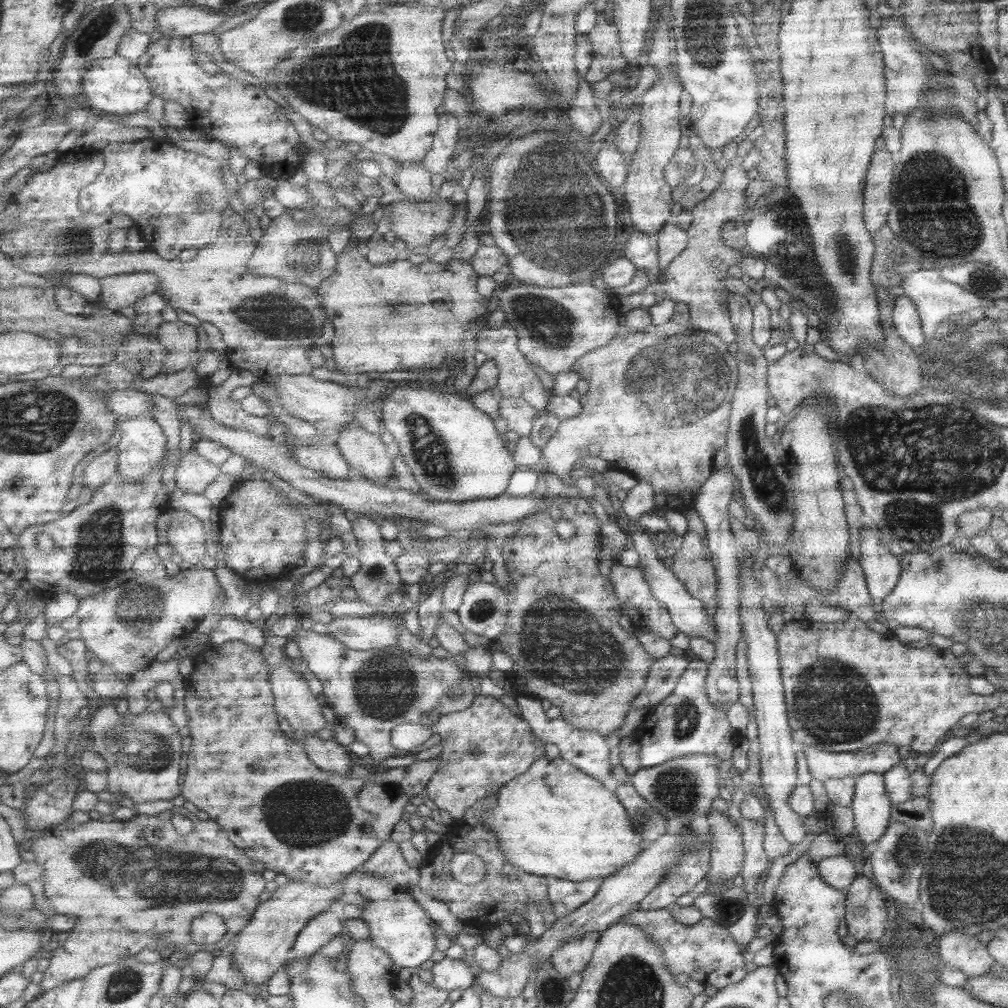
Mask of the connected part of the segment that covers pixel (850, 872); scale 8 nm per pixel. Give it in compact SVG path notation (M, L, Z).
M849 856L817 860L817 872L825 884L829 884L831 888L845 894L847 888L851 886L851 882L857 878L857 872L851 862L853 862L853 858L849 858Z

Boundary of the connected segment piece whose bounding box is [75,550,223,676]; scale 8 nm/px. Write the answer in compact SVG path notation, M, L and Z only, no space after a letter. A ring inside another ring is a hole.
M149 550L143 556L139 556L139 560L135 562L135 578L121 584L119 592L103 590L95 596L81 600L79 612L75 614L81 620L81 626L79 626L81 640L91 650L91 654L95 652L105 664L113 666L115 672L119 672L123 676L125 674L135 676L137 672L151 666L157 660L157 654L163 652L173 640L191 636L197 630L199 622L207 614L213 614L213 606L215 606L221 590L223 590L223 586L217 578L215 570L189 568L189 570L181 570L175 576L169 576L165 570L165 560L161 560L157 556L157 550Z

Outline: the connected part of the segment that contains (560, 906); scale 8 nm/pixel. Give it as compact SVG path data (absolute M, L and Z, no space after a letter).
M549 878L549 900L555 906L555 912L559 918L569 916L571 912L583 908L583 904L589 904L599 894L601 878L573 882L573 880L557 880Z

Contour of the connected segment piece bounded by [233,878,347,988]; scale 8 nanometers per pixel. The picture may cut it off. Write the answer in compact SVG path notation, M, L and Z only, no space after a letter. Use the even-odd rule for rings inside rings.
M347 878L331 884L331 886L317 886L309 882L287 882L281 888L277 888L271 896L271 900L263 902L253 920L235 936L233 940L233 956L237 968L243 972L243 976L249 980L249 984L259 984L265 988L265 984L283 968L287 968L289 960L293 958L295 942L299 940L299 934L315 920L317 916L329 912L331 904L347 892Z

